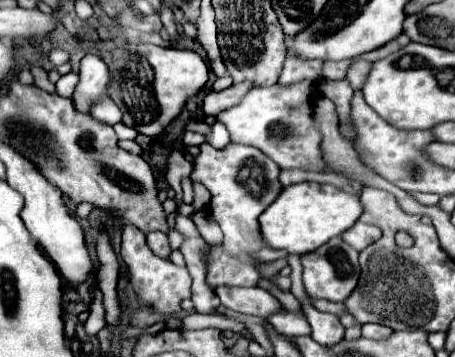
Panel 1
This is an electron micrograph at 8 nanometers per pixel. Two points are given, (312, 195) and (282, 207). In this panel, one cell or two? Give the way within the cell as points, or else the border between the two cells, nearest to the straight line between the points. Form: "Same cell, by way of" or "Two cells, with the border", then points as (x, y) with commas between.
Same cell, by way of (297, 202)

